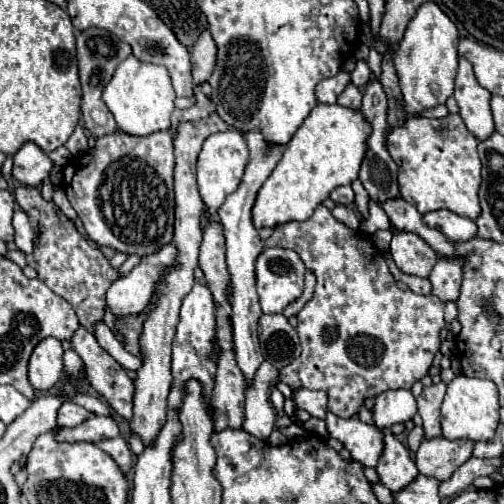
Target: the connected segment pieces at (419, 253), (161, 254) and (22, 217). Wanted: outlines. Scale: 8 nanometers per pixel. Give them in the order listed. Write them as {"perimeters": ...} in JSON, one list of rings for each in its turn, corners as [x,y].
{"perimeters":[[[[411,232],[393,234],[391,256],[401,272],[421,278],[427,278],[437,262],[437,254],[431,250],[431,246]]],[[[163,246],[155,254],[143,256],[141,262],[127,276],[123,276],[123,280],[115,280],[115,284],[111,284],[107,290],[107,306],[111,308],[113,316],[127,320],[143,314],[153,300],[153,292],[163,270],[173,258],[175,248]]],[[[15,208],[13,228],[15,228],[15,244],[17,244],[17,250],[29,254],[31,248],[33,248],[33,232],[31,232],[27,214],[21,208]]]]}

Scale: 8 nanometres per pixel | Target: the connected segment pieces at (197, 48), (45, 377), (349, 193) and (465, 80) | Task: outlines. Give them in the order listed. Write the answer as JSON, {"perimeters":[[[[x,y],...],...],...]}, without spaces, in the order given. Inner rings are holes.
{"perimeters":[[[[205,30],[197,42],[191,46],[191,66],[193,66],[193,84],[201,86],[209,80],[213,66],[215,66],[217,48],[211,34]]],[[[55,338],[41,340],[29,360],[29,382],[35,390],[51,390],[63,374],[63,346]]],[[[339,186],[339,188],[335,188],[335,190],[331,192],[331,200],[333,200],[335,204],[343,204],[343,206],[353,204],[353,200],[355,200],[353,188],[351,188],[351,186]]],[[[459,58],[459,74],[455,78],[453,96],[459,104],[459,116],[463,118],[467,130],[477,140],[487,140],[495,132],[491,94],[483,86],[479,86],[473,68],[465,58]]]]}

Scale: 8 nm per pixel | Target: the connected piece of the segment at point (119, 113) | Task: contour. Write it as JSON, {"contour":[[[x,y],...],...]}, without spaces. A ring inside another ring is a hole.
{"contour":[[[135,56],[125,58],[117,66],[111,82],[103,90],[103,100],[109,108],[109,112],[113,114],[117,128],[125,134],[147,136],[153,132],[169,130],[169,126],[171,126],[169,116],[175,108],[173,106],[175,92],[171,88],[171,80],[167,76],[167,70],[159,68],[155,64],[143,64],[143,62],[135,60]]]}

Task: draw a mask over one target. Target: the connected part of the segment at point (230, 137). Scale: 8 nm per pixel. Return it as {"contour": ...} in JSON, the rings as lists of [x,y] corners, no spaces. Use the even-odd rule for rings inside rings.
{"contour":[[[227,130],[227,132],[211,134],[205,140],[205,144],[199,152],[199,160],[197,160],[197,184],[199,184],[199,192],[205,202],[209,218],[215,216],[215,212],[225,202],[225,198],[237,190],[241,176],[247,168],[247,162],[249,162],[249,148],[247,148],[247,142],[241,132]]]}

